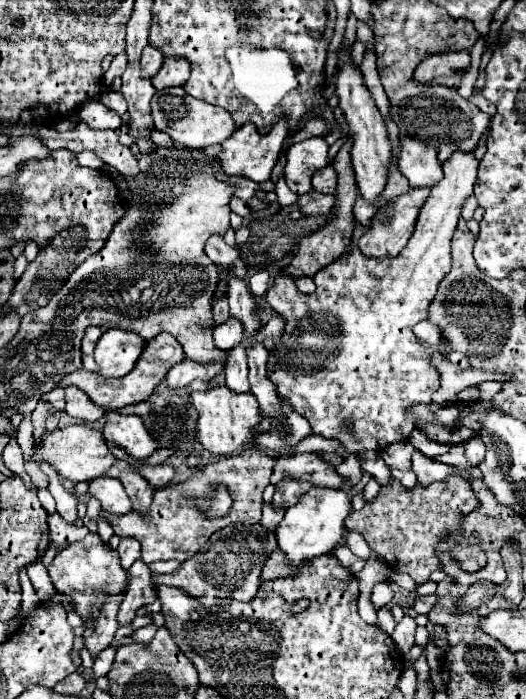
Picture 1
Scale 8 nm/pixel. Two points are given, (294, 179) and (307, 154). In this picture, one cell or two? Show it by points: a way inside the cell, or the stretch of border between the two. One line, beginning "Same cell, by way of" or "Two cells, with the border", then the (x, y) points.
Same cell, by way of (294, 165)

